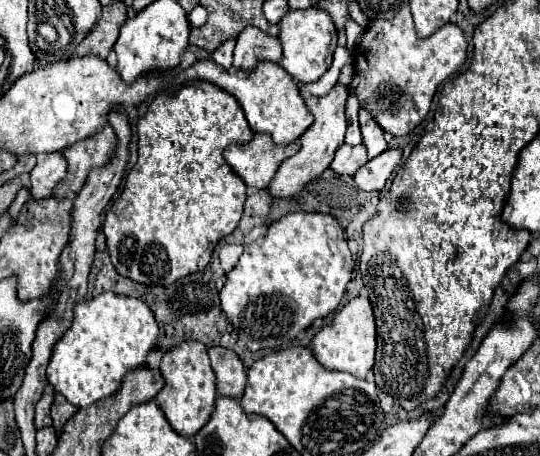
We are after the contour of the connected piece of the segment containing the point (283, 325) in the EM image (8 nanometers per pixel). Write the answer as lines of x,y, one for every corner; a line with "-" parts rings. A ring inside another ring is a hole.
289,213
289,215
281,217
279,221
271,223
269,229
267,229
267,233
263,235
263,239
259,239
257,243
245,245
245,251
243,251
239,263
235,265
235,269
233,269
231,273
227,273
227,281
225,281
223,289
221,289
221,309
223,309
223,313
227,315
227,319
233,323
233,327
235,327
239,339
247,345
249,351
279,349
279,347
283,347
283,343
293,341
293,339
297,337
297,333
299,333
301,329
307,329
315,319
323,319
323,317
331,315
331,313
339,307
339,303
341,303
341,299
343,299
343,295
345,295
345,289
347,289
347,283
353,279
353,271
355,271
353,253
351,253
349,247
347,247
345,231
341,229
341,225
337,223
337,219
335,219
333,215
325,215
325,213

